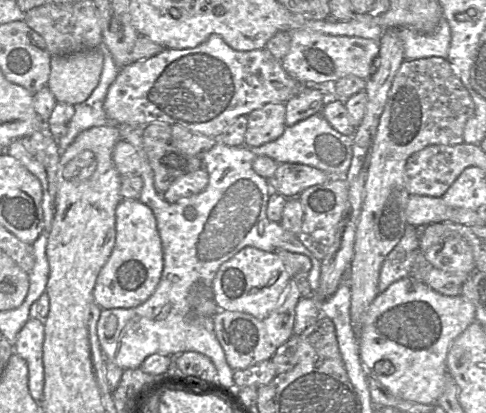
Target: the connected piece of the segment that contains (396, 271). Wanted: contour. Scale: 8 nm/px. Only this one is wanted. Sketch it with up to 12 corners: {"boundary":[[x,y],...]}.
{"boundary":[[407,225],[384,261],[378,291],[410,277],[422,227]]}

